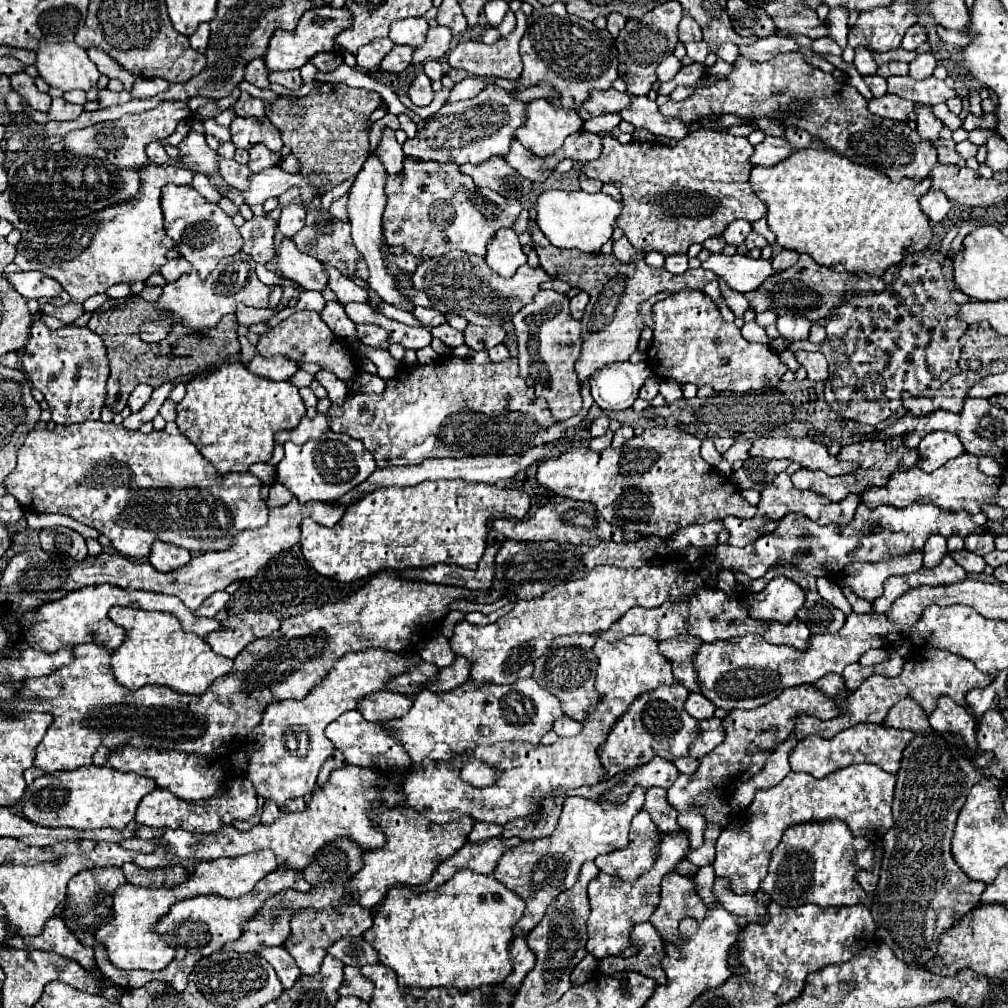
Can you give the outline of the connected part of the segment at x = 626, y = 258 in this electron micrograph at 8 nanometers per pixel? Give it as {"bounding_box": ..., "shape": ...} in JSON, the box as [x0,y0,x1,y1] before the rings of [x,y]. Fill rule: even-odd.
{"bounding_box":[613,237,645,263],"shape":[[[621,237],[619,241],[613,243],[613,255],[623,263],[631,263],[631,261],[637,261],[637,259],[645,257],[643,251],[637,251],[637,249],[633,249],[633,245],[629,245],[627,237]]]}

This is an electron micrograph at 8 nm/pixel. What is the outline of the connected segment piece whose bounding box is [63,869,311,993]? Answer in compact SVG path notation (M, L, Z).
M275 869L273 873L269 873L267 877L263 877L255 885L255 889L251 893L247 893L243 897L223 899L223 897L217 897L217 895L199 895L199 897L191 897L191 899L183 899L183 901L173 903L173 907L169 909L169 913L155 925L155 933L157 935L163 935L165 937L165 943L169 947L173 947L177 953L175 953L175 959L169 963L169 967L165 967L163 971L151 971L151 973L149 971L121 971L121 969L113 967L111 961L109 961L109 957L107 957L107 953L105 953L105 947L95 939L97 927L99 925L105 925L105 923L109 923L113 919L113 909L109 911L109 915L101 923L91 925L91 927L83 927L77 921L77 917L73 913L69 913L69 911L63 911L63 919L65 919L67 927L73 929L75 937L83 945L87 945L87 947L91 947L95 951L97 967L115 985L119 985L123 989L127 989L127 985L129 985L131 989L135 989L135 987L143 987L149 981L163 981L165 985L169 985L171 989L175 989L177 993L181 993L185 989L185 985L187 985L187 975L193 971L193 967L197 965L197 961L203 959L203 957L209 957L215 951L219 951L227 941L235 941L237 937L241 937L241 925L245 921L249 921L255 911L261 909L261 905L265 903L267 897L279 893L281 887L293 887L293 889L303 891L303 893L307 893L311 889L311 885L303 879L303 875L299 871L295 871L295 869Z

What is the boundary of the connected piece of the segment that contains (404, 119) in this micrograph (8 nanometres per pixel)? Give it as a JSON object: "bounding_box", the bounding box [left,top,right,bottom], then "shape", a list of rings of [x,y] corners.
{"bounding_box":[397,113,417,139],"shape":[[[401,113],[401,115],[397,115],[397,117],[399,117],[399,123],[401,123],[401,129],[407,133],[409,139],[413,139],[415,133],[417,133],[417,125],[415,125],[415,121],[413,121],[409,115],[405,115],[405,113]]]}

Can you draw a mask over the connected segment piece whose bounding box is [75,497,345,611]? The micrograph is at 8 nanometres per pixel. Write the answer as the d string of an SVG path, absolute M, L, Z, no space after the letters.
M295 497L281 507L269 509L269 521L265 527L259 527L255 531L241 531L229 549L225 551L207 551L201 555L193 555L187 565L181 569L161 573L149 565L149 561L133 561L123 555L105 555L99 557L87 557L85 561L75 561L75 591L89 587L89 585L101 585L109 583L115 587L121 587L125 591L155 591L165 595L179 597L191 611L197 609L211 593L223 591L227 585L243 579L251 579L257 575L257 571L279 551L291 549L293 545L300 542L300 525L303 517L313 517L317 523L333 527L337 521L341 521L345 509L337 509L333 503L321 503L311 501L307 505L301 505Z

